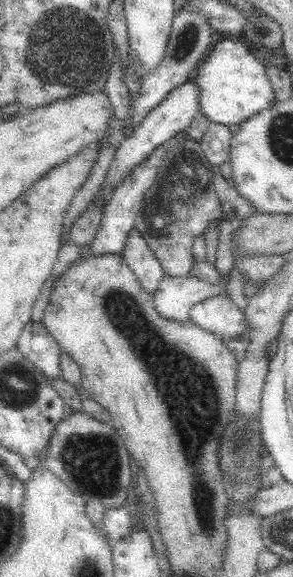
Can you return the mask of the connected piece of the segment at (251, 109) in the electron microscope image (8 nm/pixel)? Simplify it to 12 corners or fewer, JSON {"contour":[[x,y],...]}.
{"contour":[[217,37],[196,67],[200,113],[241,124],[274,101],[254,50]]}

